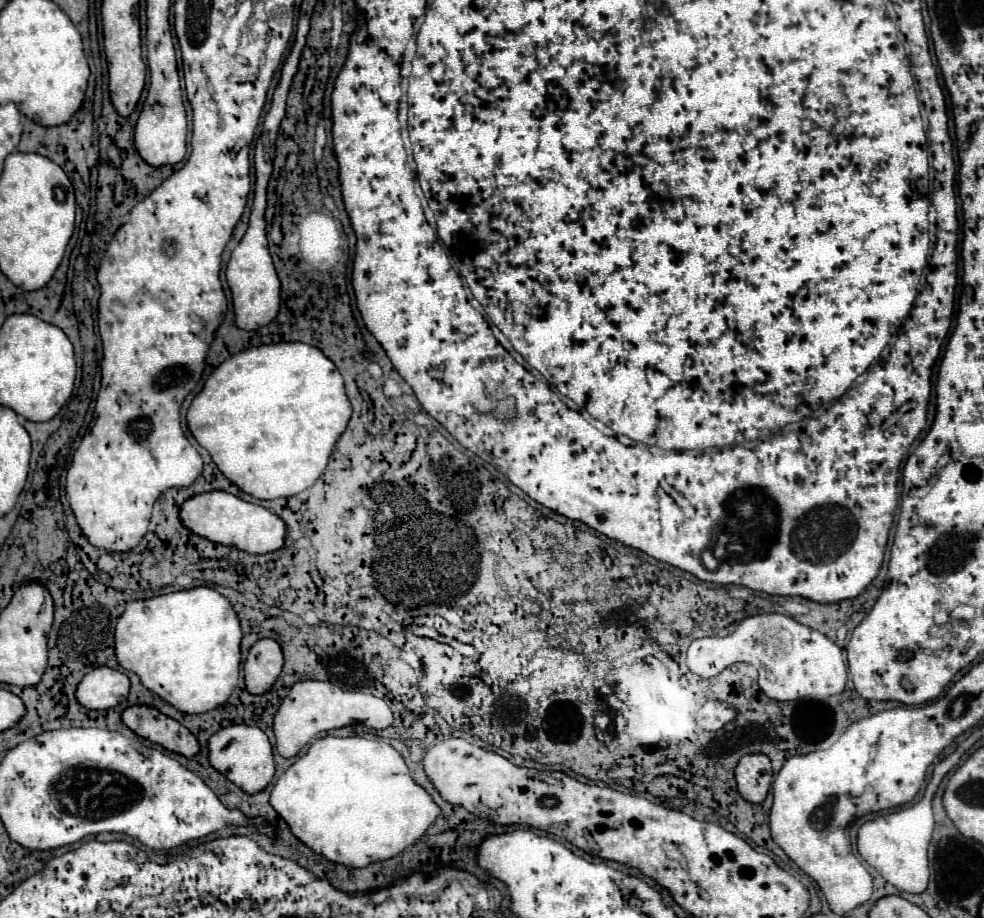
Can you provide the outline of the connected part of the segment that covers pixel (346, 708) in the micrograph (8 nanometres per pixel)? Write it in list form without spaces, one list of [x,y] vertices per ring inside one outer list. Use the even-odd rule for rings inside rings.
[[[298,681],[292,685],[290,693],[282,701],[280,709],[274,715],[274,737],[276,737],[276,749],[282,757],[292,759],[296,757],[310,739],[314,739],[322,731],[340,729],[354,723],[364,723],[370,729],[384,729],[392,723],[392,711],[384,699],[378,699],[374,695],[366,693],[350,693],[342,691],[340,687],[332,683],[322,681]]]

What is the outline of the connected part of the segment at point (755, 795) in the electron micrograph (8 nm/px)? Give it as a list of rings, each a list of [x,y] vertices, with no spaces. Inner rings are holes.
[[[744,755],[736,767],[738,793],[750,803],[762,803],[772,781],[772,765],[766,755]]]

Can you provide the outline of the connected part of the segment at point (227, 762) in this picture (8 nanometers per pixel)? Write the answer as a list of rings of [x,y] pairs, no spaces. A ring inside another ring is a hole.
[[[230,725],[214,733],[208,741],[208,761],[210,765],[222,773],[234,785],[238,785],[244,793],[260,793],[274,777],[274,759],[272,759],[272,745],[266,733],[258,727],[250,725]]]

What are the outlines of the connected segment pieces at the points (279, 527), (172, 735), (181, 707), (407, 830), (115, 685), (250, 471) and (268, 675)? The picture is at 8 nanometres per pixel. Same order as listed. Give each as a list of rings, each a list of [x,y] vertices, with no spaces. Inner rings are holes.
[[[208,491],[208,493],[200,493],[200,495],[186,499],[180,507],[180,521],[186,529],[190,529],[192,533],[212,543],[236,547],[240,551],[254,553],[254,555],[272,553],[280,549],[286,537],[284,521],[278,515],[270,513],[268,509],[260,505],[246,503],[244,499],[226,491]]]
[[[132,705],[122,713],[122,721],[140,737],[162,745],[168,751],[180,753],[184,757],[194,757],[198,753],[196,737],[178,721],[166,717],[154,707]]]
[[[194,587],[132,601],[114,631],[116,661],[140,677],[142,685],[182,713],[220,707],[238,685],[240,623],[228,601],[212,587]]]
[[[322,737],[314,741],[306,755],[298,757],[274,783],[270,805],[288,823],[290,833],[306,847],[332,863],[342,863],[349,868],[363,868],[394,857],[418,841],[440,815],[430,795],[412,781],[400,753],[384,741],[370,741],[364,737]]]
[[[96,667],[84,675],[76,687],[76,701],[86,709],[110,709],[126,699],[130,691],[130,679],[110,667]]]
[[[276,343],[244,349],[214,369],[204,389],[192,399],[186,423],[194,439],[210,453],[216,467],[238,489],[256,499],[292,497],[314,485],[324,471],[336,439],[352,415],[344,381],[318,347],[306,343]]]
[[[274,639],[256,641],[244,663],[246,691],[252,695],[262,695],[270,691],[274,681],[282,671],[282,649]]]

